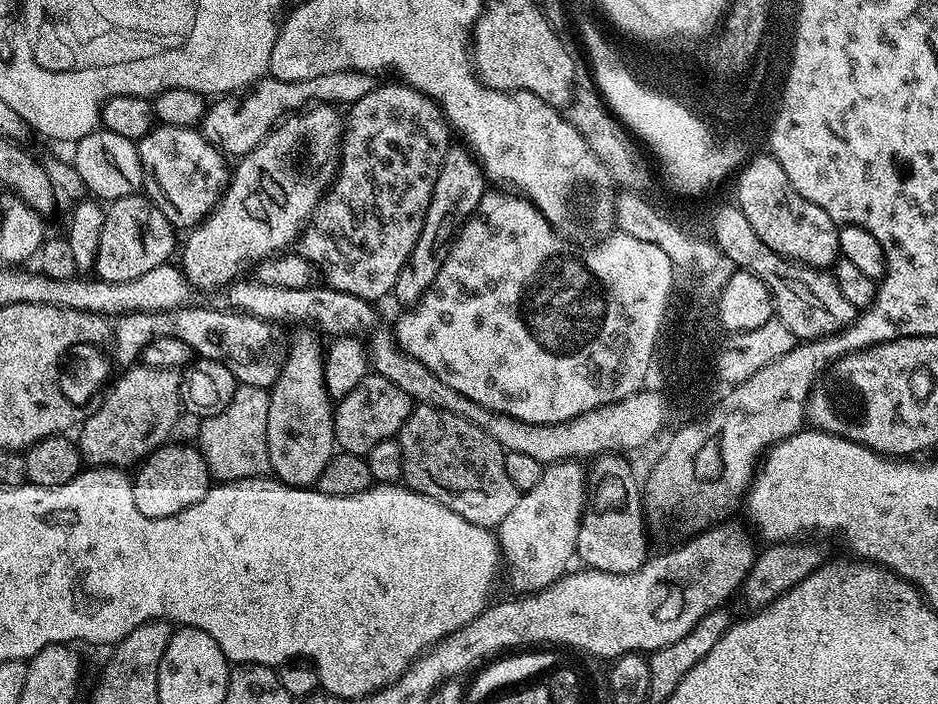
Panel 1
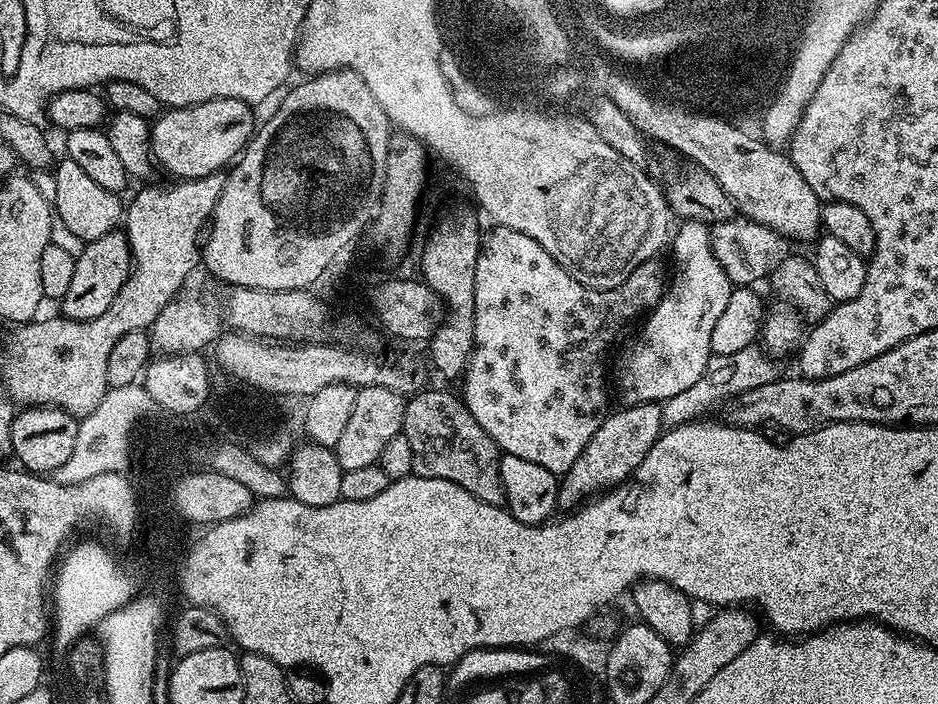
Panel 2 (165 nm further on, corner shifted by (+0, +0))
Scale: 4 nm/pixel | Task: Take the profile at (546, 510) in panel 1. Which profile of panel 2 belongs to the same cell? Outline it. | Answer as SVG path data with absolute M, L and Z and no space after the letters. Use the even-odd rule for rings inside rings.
M633 404L621 409L621 412L613 411L604 417L602 426L594 430L594 438L590 438L586 450L582 450L578 462L564 473L560 480L561 509L575 509L597 493L603 494L623 484L644 461L646 454L650 454L654 442L665 431L664 410L660 404Z

